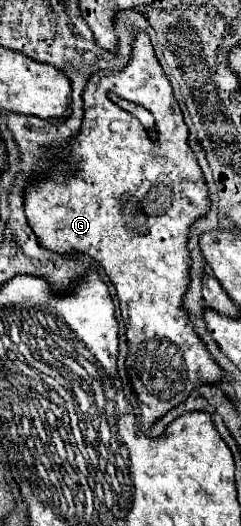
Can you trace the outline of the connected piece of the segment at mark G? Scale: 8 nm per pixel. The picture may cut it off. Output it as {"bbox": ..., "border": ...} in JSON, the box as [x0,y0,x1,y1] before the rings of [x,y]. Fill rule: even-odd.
{"bbox":[24,30,222,428],"border":[[[144,30],[136,32],[126,68],[118,72],[98,70],[98,74],[90,76],[82,94],[82,110],[82,128],[70,140],[64,164],[56,164],[56,168],[44,176],[34,176],[24,188],[24,212],[34,234],[46,248],[54,252],[84,252],[104,266],[116,288],[122,320],[126,324],[126,372],[140,404],[142,426],[150,428],[170,408],[186,400],[198,384],[216,384],[222,380],[222,368],[212,360],[206,346],[196,336],[186,312],[180,312],[182,294],[190,284],[190,254],[186,248],[188,228],[196,218],[208,212],[208,188],[196,156],[188,146],[188,128],[182,120],[178,102],[172,96],[170,82],[164,76]],[[110,90],[150,110],[156,118],[154,134],[150,134],[130,112],[118,108],[108,98]]]}

